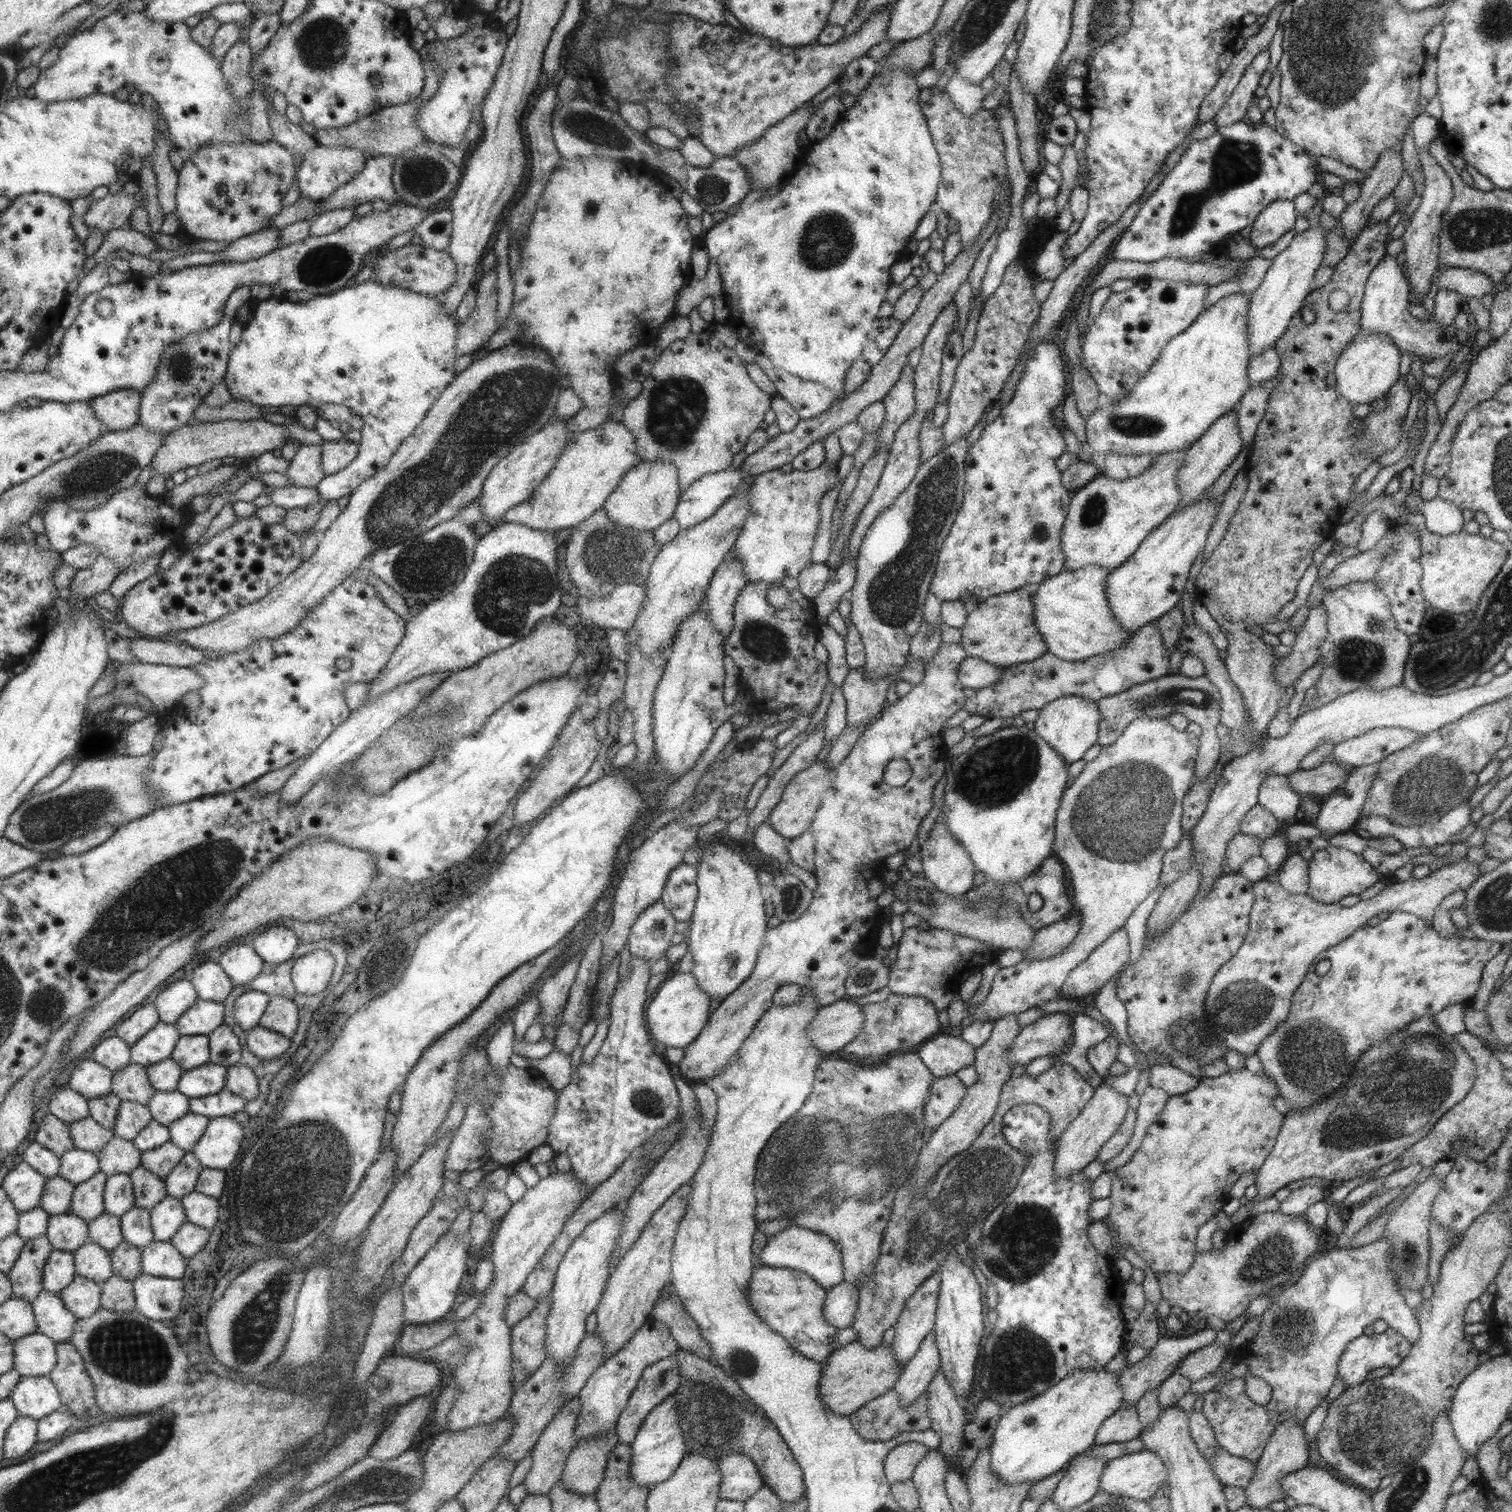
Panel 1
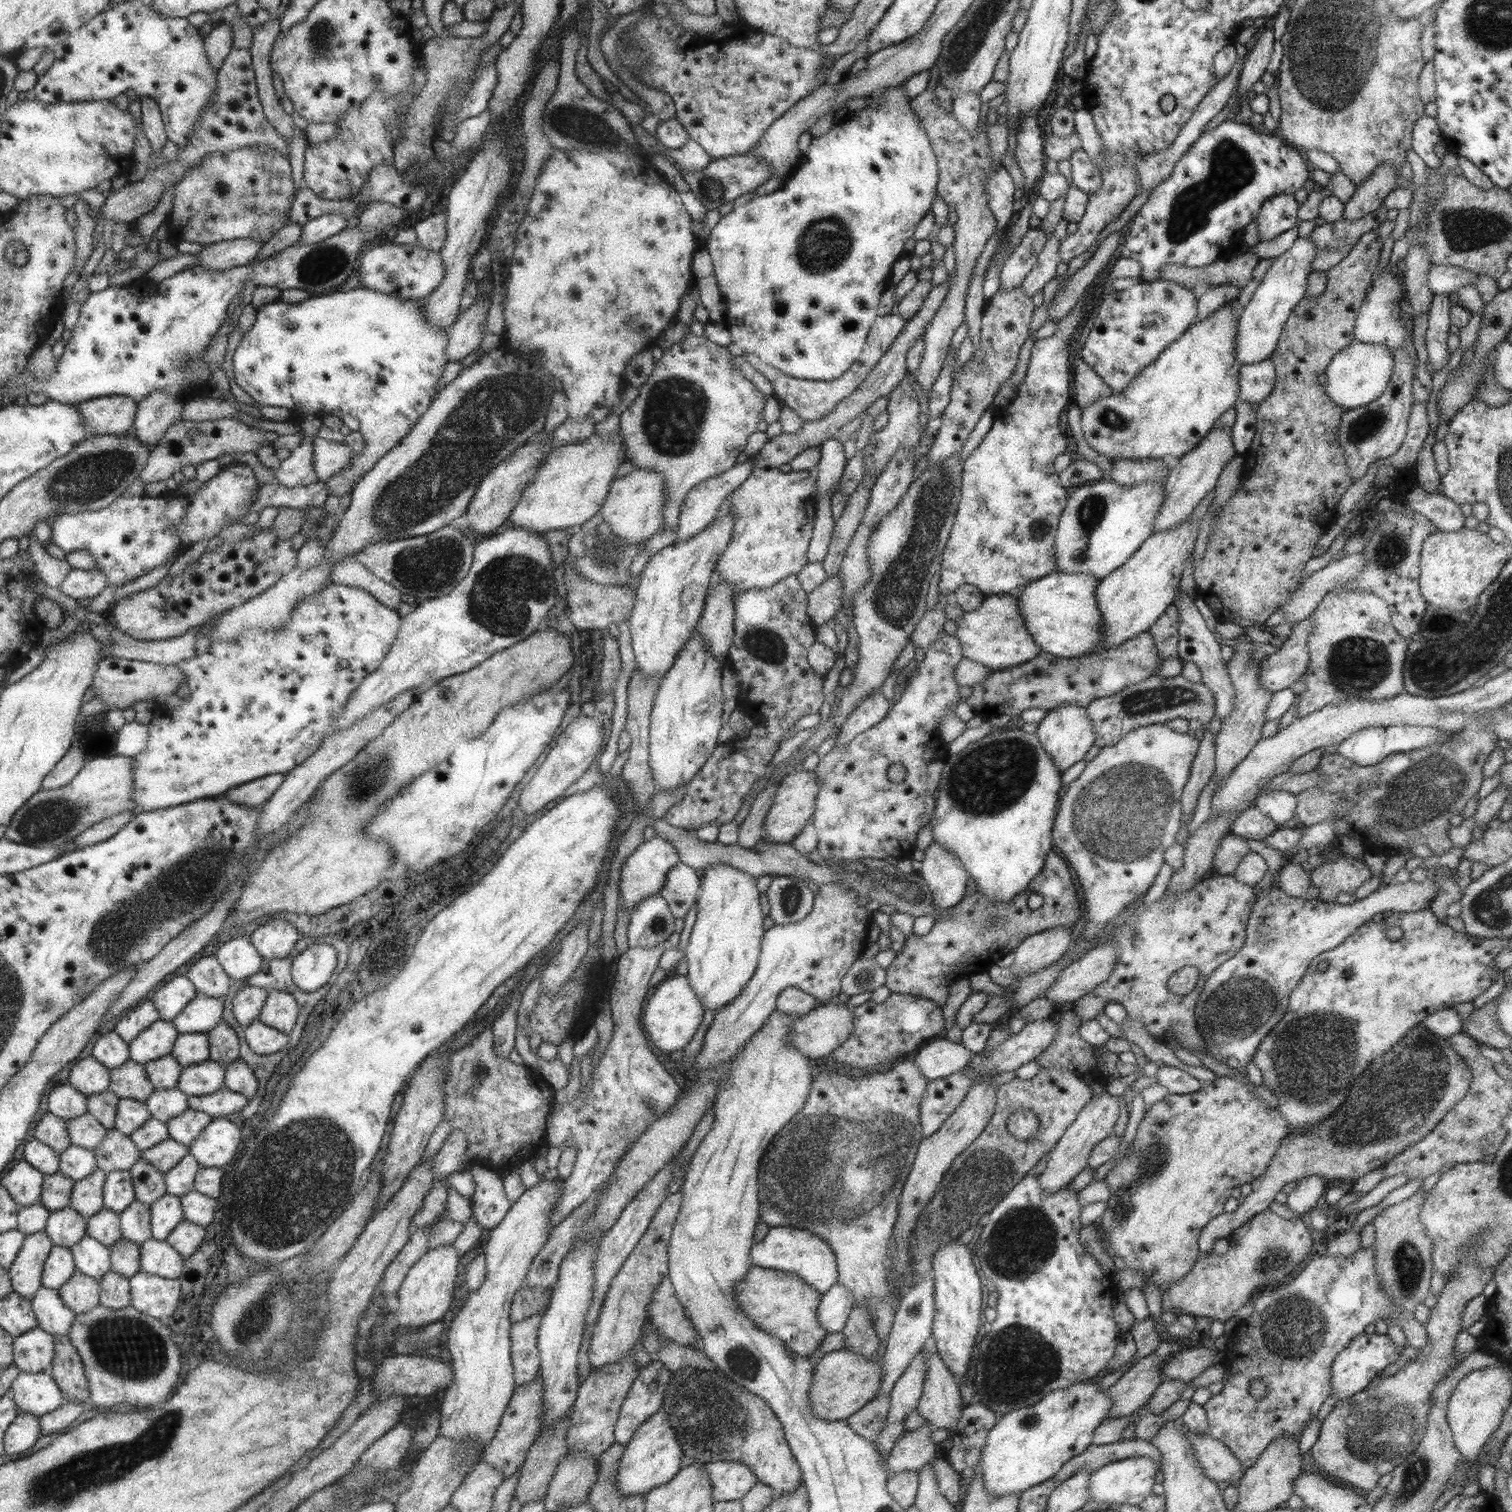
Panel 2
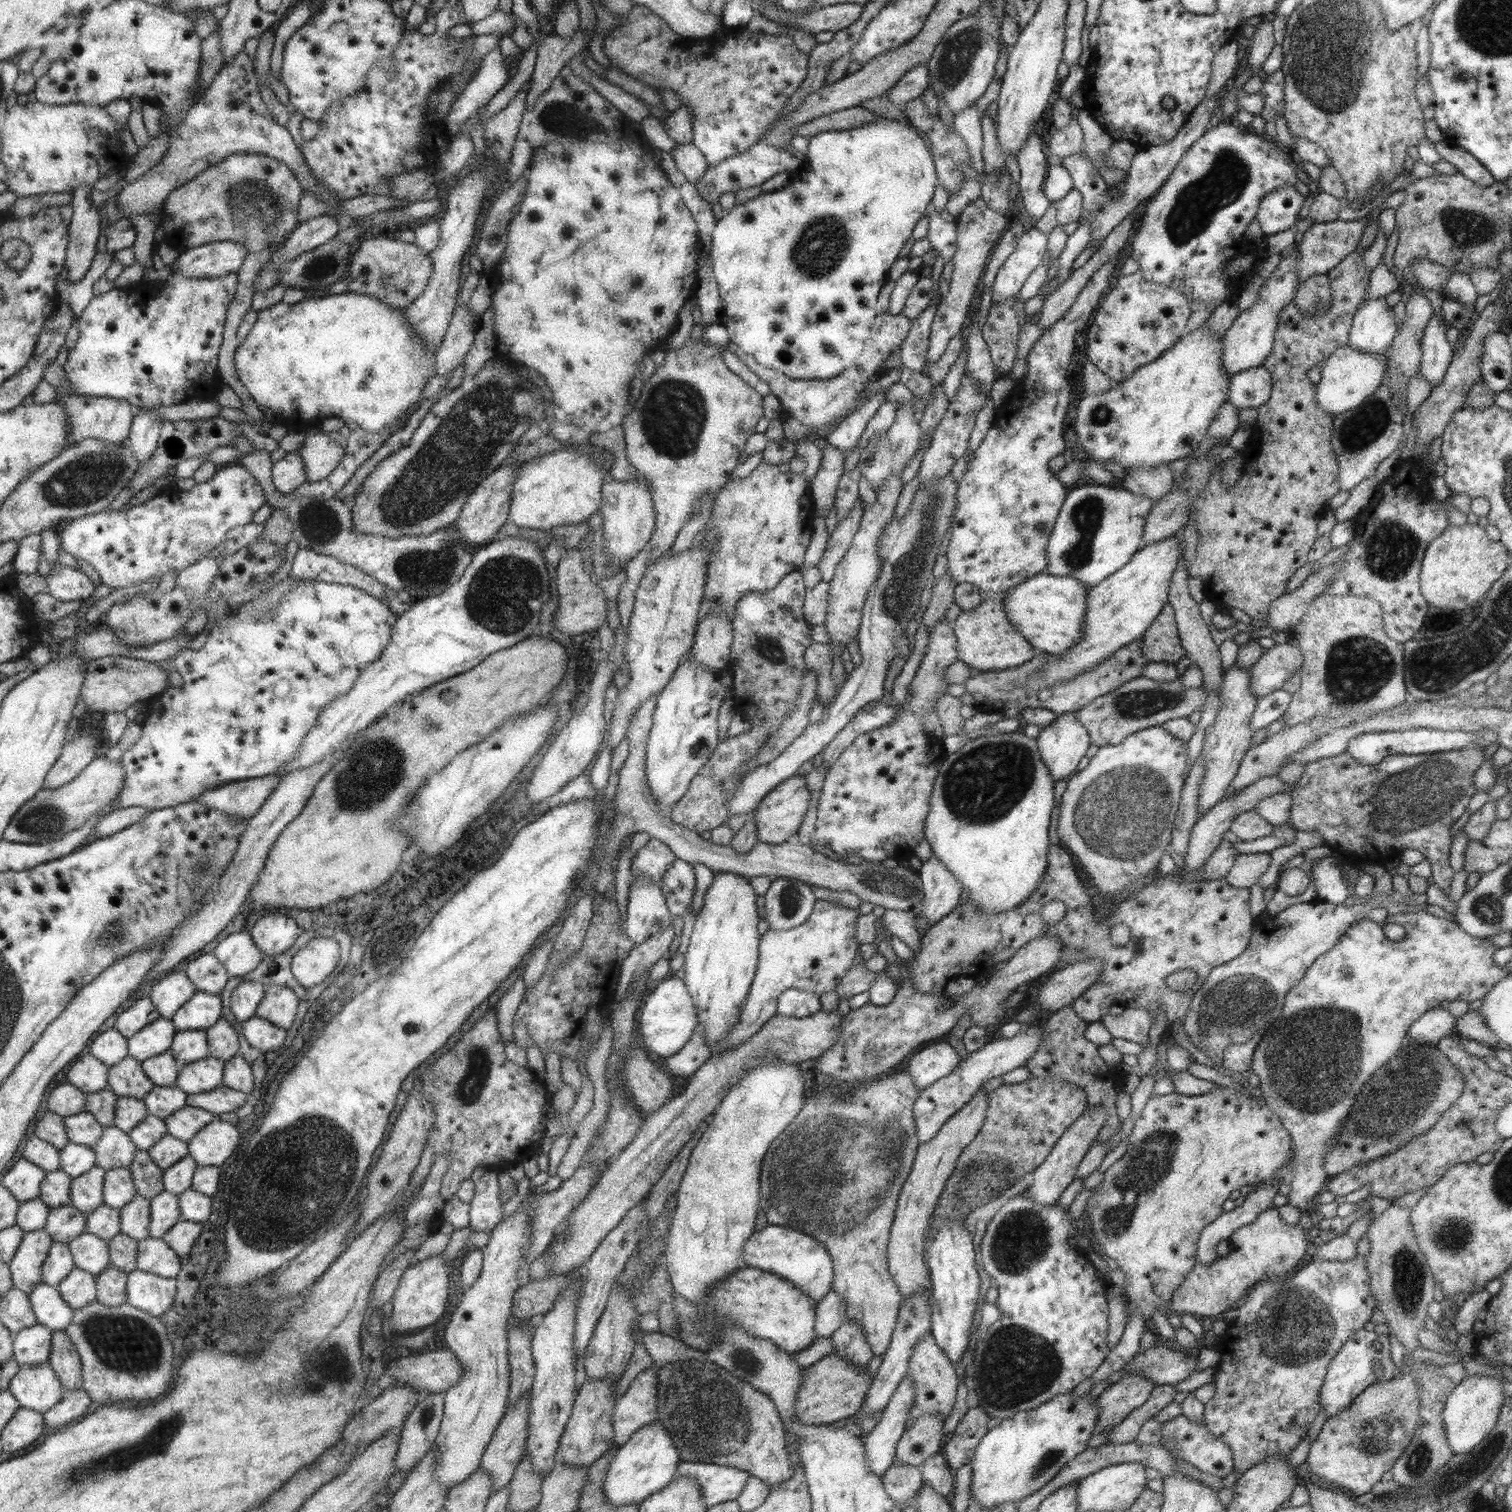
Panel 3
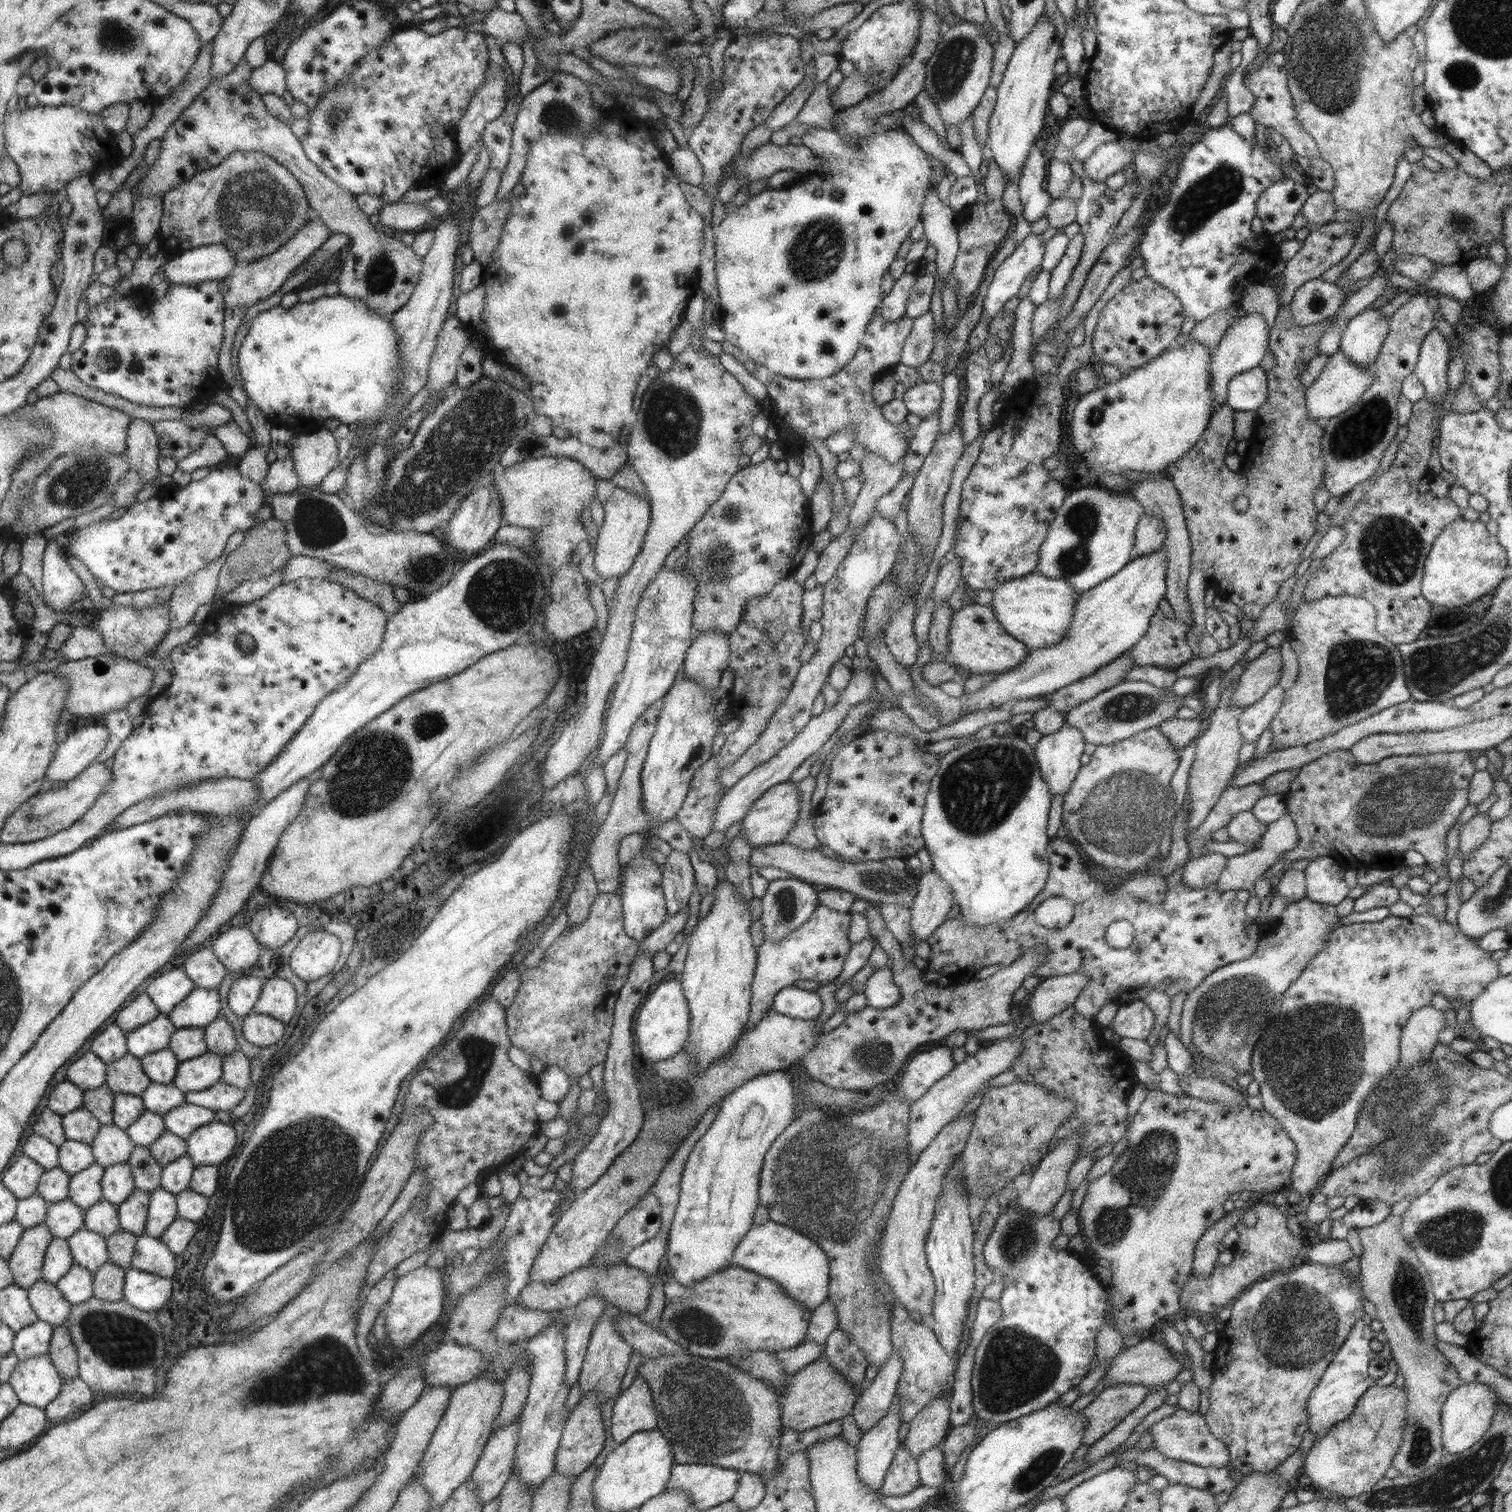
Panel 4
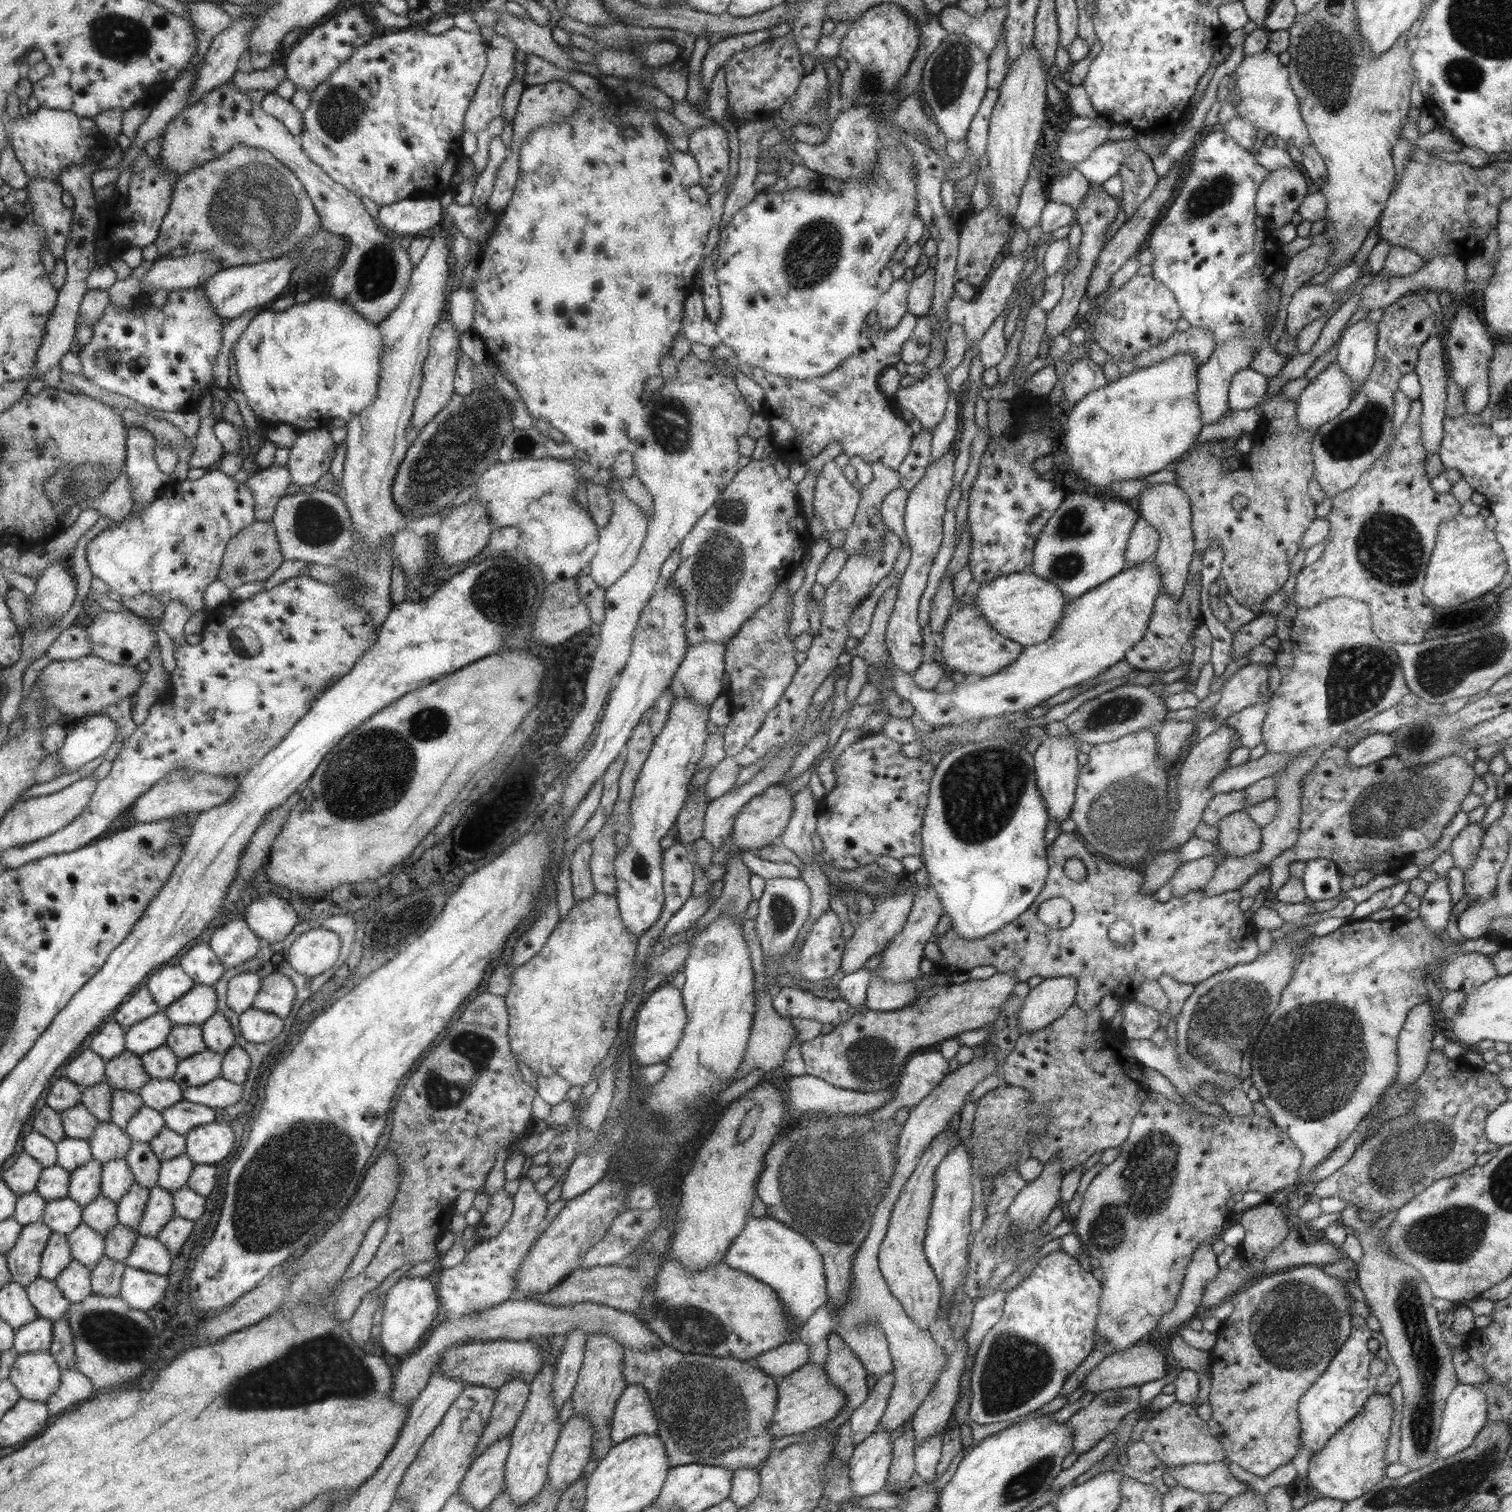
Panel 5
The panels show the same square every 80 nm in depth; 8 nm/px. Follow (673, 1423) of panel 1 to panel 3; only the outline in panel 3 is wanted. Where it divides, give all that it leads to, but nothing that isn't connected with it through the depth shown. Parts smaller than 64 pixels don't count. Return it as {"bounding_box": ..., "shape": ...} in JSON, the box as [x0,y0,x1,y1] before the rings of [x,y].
{"bounding_box":[602,1418,680,1507],"shape":[[[656,1418],[652,1423],[638,1428],[625,1444],[618,1445],[602,1481],[602,1491],[613,1507],[640,1503],[674,1479],[680,1461],[677,1447]]]}

